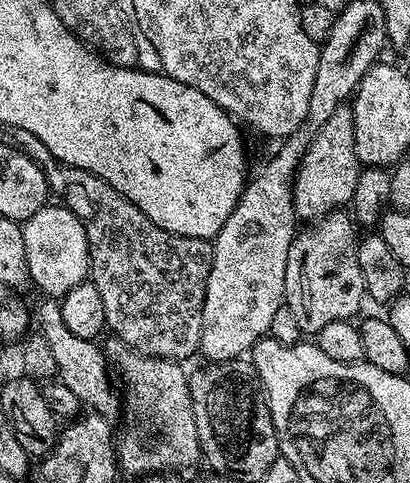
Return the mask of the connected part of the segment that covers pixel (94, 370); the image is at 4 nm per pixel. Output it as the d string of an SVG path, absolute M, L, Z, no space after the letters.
M47 297L42 301L44 303L39 307L39 323L43 326L41 334L53 351L57 379L77 395L84 408L90 409L96 415L102 415L108 421L114 420L114 415L118 416L121 411L121 395L120 392L119 395L115 392L115 387L111 384L111 375L107 372L109 360L104 348L98 342L71 333L59 316L59 303L54 298Z

